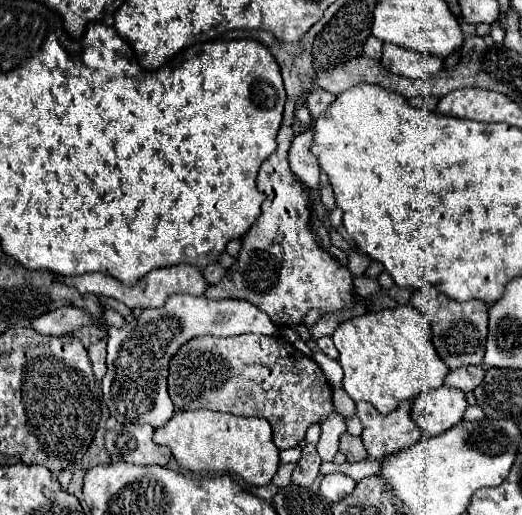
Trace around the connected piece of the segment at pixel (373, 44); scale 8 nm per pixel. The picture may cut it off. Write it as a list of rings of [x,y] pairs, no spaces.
[[[369,37],[365,41],[365,47],[363,47],[363,55],[367,55],[369,59],[381,59],[381,41],[377,37]]]

